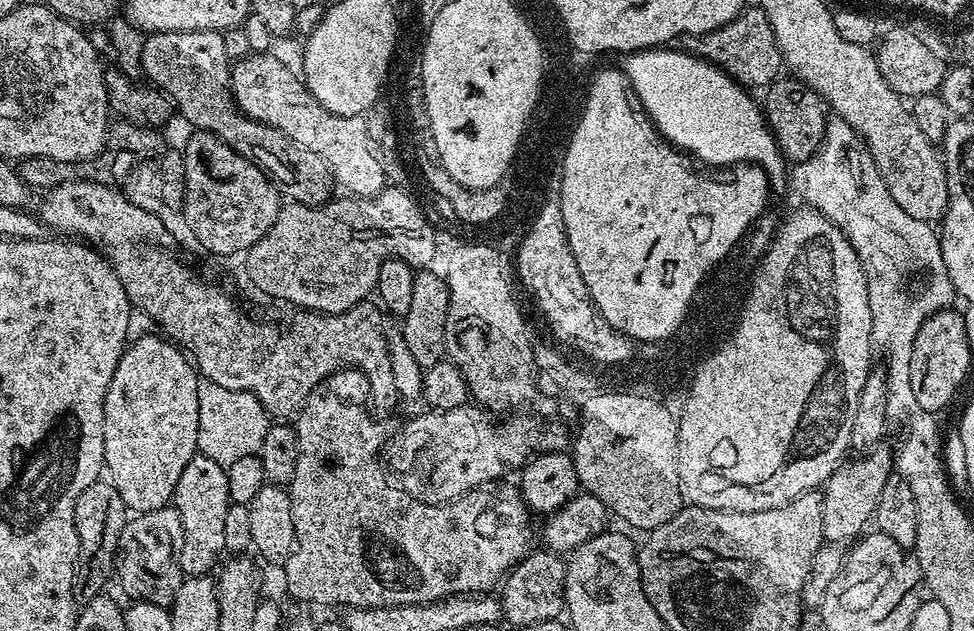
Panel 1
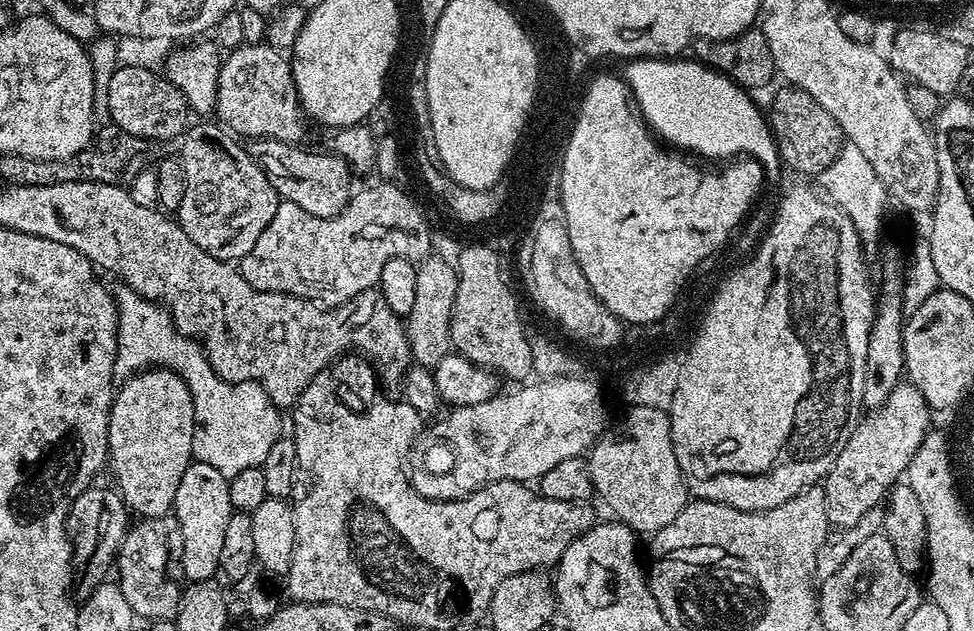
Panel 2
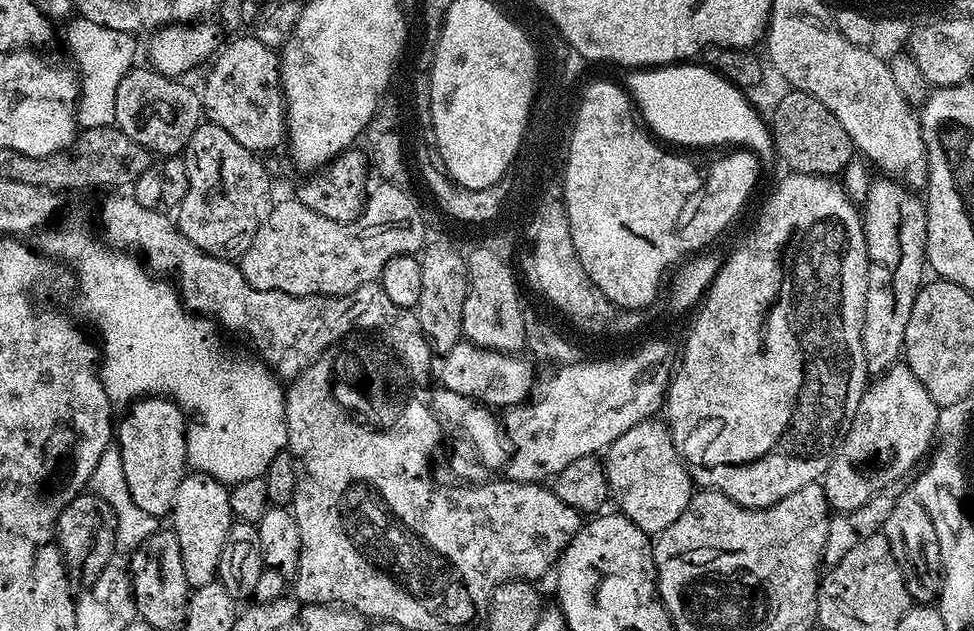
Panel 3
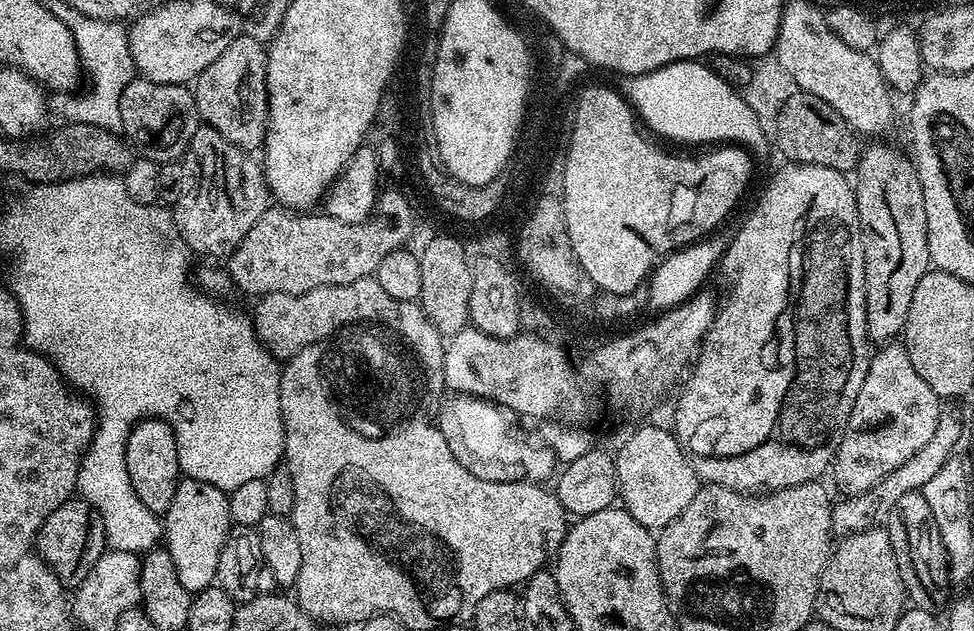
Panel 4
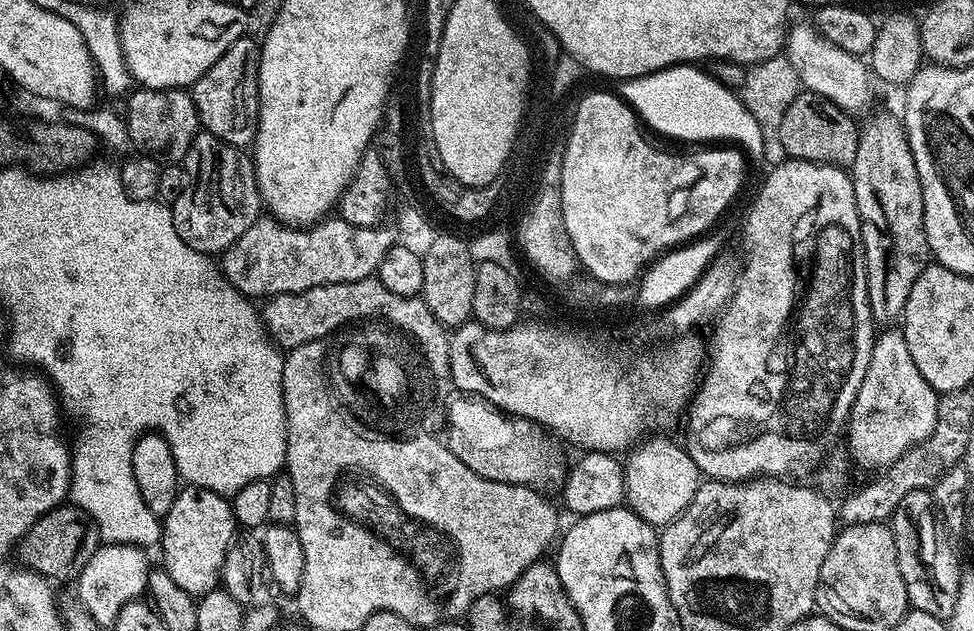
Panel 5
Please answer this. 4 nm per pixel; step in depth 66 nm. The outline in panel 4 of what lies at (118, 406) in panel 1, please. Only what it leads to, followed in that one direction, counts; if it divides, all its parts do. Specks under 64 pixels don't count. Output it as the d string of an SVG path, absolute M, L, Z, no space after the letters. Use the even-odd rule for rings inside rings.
M149 418L134 425L126 442L126 474L130 474L130 486L134 486L134 494L142 501L142 506L150 514L162 514L174 502L174 490L181 482L182 473L178 462L178 446L172 428L164 420Z

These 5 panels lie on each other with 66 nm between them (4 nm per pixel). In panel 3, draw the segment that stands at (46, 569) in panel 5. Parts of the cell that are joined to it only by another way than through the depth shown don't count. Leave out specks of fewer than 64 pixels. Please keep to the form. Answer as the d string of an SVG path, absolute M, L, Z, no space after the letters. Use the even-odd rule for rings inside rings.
M81 494L75 496L72 501L64 507L62 514L58 514L56 519L55 541L60 546L60 552L64 555L64 562L68 570L68 584L73 593L79 594L88 589L90 581L98 571L98 565L108 566L113 563L112 551L117 551L116 543L116 515L112 513L112 508L102 498L94 494Z

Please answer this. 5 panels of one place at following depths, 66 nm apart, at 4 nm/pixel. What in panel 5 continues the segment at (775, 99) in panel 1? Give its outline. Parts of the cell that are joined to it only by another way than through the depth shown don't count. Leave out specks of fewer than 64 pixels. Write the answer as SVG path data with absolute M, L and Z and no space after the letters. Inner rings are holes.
M802 90L790 102L782 118L780 141L785 157L794 160L809 160L815 164L829 164L835 168L851 169L858 154L860 130L855 120L834 102L822 98L817 92Z

